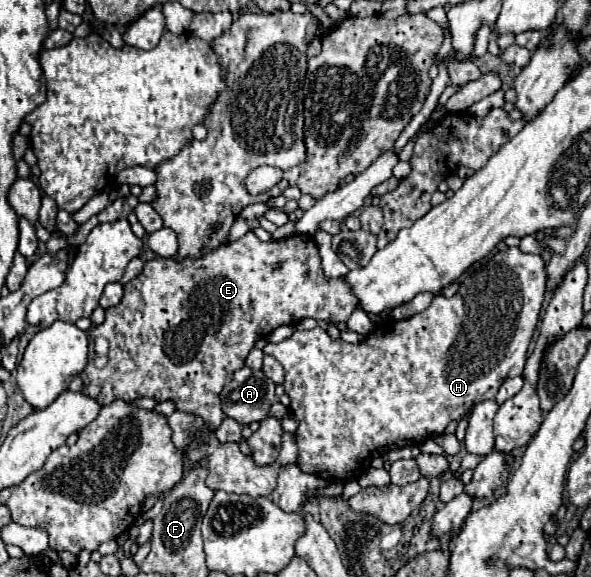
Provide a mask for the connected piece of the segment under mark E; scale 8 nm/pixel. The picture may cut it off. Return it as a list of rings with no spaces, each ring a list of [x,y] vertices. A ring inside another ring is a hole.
[[[247,232],[243,238],[239,238],[237,242],[231,242],[231,244],[221,244],[215,252],[211,254],[205,254],[205,256],[199,256],[199,258],[155,258],[151,262],[145,264],[143,272],[133,278],[129,284],[125,284],[125,296],[121,300],[119,306],[115,308],[109,308],[105,310],[105,322],[101,326],[93,326],[91,332],[89,332],[89,362],[85,366],[85,370],[79,374],[81,380],[83,380],[83,392],[97,400],[101,406],[107,406],[111,404],[113,400],[123,400],[123,402],[133,402],[135,398],[143,398],[143,396],[149,396],[149,398],[155,398],[157,402],[167,402],[171,400],[177,410],[183,410],[183,412],[191,412],[191,414],[197,414],[201,416],[203,420],[207,420],[211,424],[211,428],[217,428],[227,416],[225,412],[221,410],[221,400],[219,400],[219,394],[223,390],[223,386],[233,378],[233,372],[237,372],[239,368],[243,368],[243,360],[245,356],[249,354],[249,350],[255,346],[255,342],[259,338],[265,338],[269,336],[277,326],[283,326],[283,324],[291,324],[295,326],[297,322],[301,322],[303,318],[315,318],[315,320],[325,320],[325,322],[347,322],[351,312],[357,308],[357,300],[355,296],[351,296],[351,292],[347,292],[347,284],[343,284],[341,278],[337,280],[327,280],[323,270],[321,270],[321,258],[319,258],[319,250],[317,250],[317,244],[311,236],[289,236],[289,238],[283,238],[283,240],[275,240],[275,242],[261,242],[253,232]],[[275,262],[281,262],[281,270],[275,270],[273,264]],[[95,338],[107,338],[109,340],[109,354],[107,354],[107,364],[103,368],[97,368],[93,364],[93,358],[95,358]],[[127,360],[133,360],[133,368],[125,368],[123,362]]]

